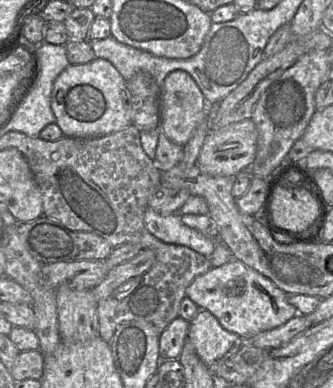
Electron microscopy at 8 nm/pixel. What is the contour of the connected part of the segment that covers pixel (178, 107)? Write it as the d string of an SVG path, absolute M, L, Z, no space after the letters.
M183 71L170 72L160 87L160 123L158 131L173 143L184 146L207 116L207 102L192 76Z

